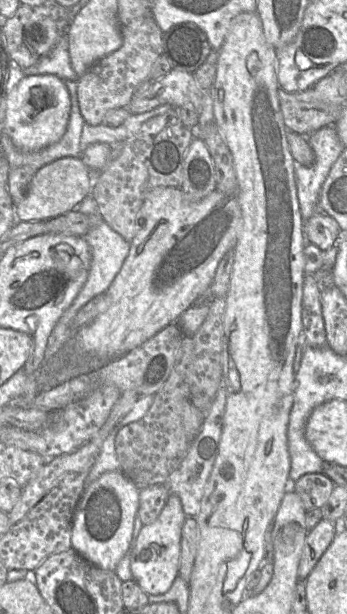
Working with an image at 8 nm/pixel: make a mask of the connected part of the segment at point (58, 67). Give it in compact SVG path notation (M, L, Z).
M64 34L52 51L37 64L23 70L24 76L52 74L64 80L78 81L79 77L71 66L68 35Z

